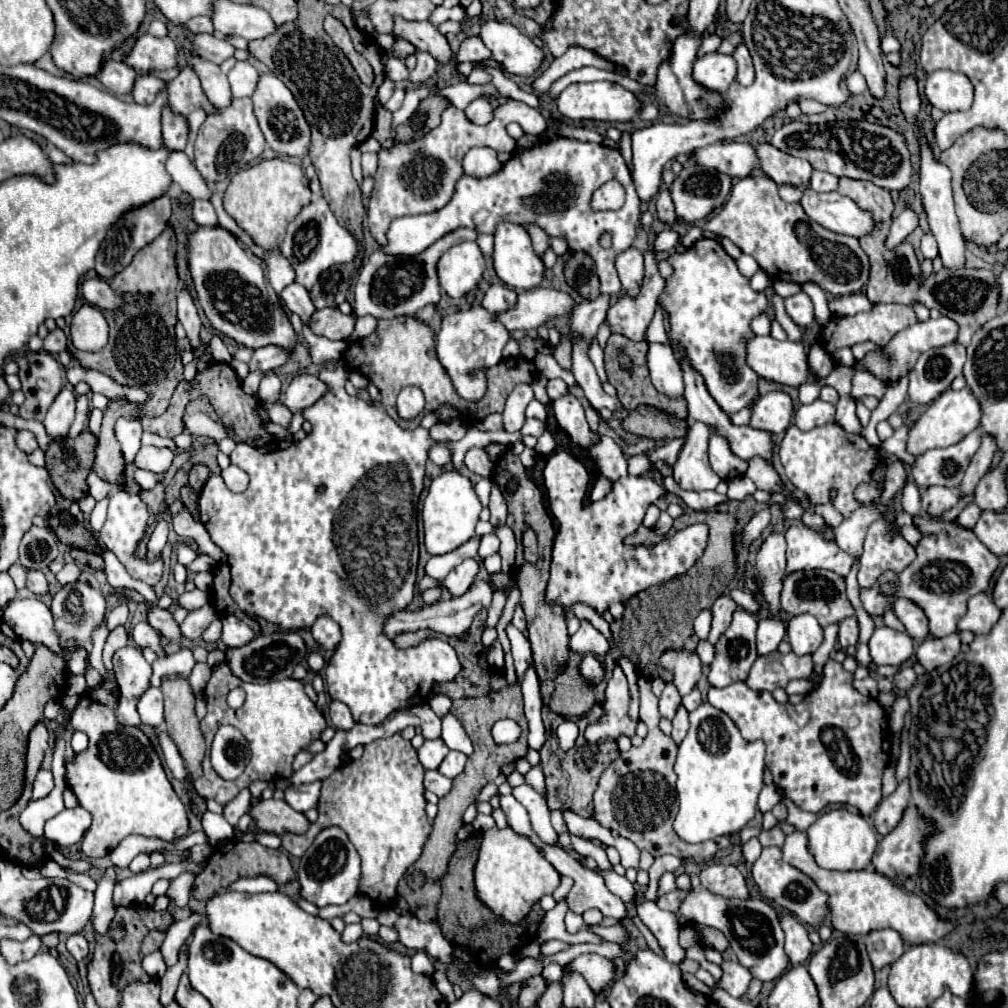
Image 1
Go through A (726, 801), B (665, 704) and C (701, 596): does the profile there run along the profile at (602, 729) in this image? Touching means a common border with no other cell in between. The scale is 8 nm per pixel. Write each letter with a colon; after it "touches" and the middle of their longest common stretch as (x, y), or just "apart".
A: apart
B: apart
C: touches (612, 670)

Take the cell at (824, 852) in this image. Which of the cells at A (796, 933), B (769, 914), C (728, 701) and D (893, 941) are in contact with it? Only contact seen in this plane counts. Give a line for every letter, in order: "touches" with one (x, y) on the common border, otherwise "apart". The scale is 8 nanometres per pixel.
A: apart
B: apart
C: touches (852, 810)
D: apart

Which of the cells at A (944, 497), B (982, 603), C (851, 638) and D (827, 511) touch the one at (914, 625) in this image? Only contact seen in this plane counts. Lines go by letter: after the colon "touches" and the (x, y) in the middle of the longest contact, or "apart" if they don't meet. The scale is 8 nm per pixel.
A: apart
B: apart
C: apart
D: apart

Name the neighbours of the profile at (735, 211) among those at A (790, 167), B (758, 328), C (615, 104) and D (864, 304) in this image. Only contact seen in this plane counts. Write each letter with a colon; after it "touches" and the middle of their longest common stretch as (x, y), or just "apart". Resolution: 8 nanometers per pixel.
A: touches (772, 180)
B: apart
C: apart
D: touches (847, 294)

